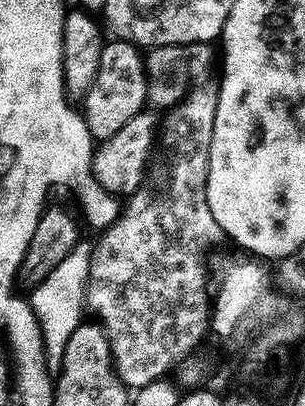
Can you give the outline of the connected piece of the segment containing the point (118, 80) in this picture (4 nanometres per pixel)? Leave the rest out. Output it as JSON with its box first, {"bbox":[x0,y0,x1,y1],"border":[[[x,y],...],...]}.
{"bbox":[81,37,147,141],"border":[[[118,37],[104,42],[101,49],[101,65],[87,96],[81,100],[81,114],[87,122],[92,140],[102,141],[113,137],[125,121],[144,110],[147,101],[147,78],[143,73],[143,55],[140,48]]]}

